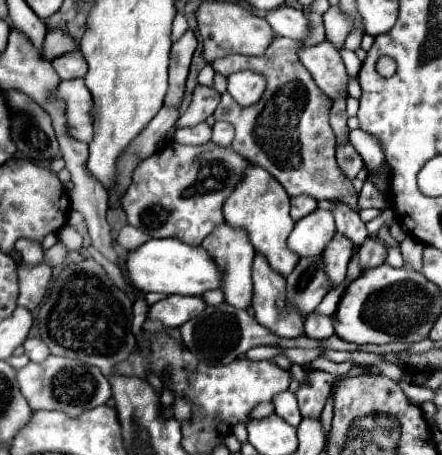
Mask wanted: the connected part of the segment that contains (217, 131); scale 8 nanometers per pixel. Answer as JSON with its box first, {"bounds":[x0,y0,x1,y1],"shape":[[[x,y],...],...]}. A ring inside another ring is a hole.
{"bounds":[211,121,233,147],"shape":[[[217,121],[215,127],[213,127],[213,137],[211,141],[219,147],[231,147],[231,141],[233,141],[233,131],[231,131],[231,125],[229,123],[223,123],[223,121]]]}

